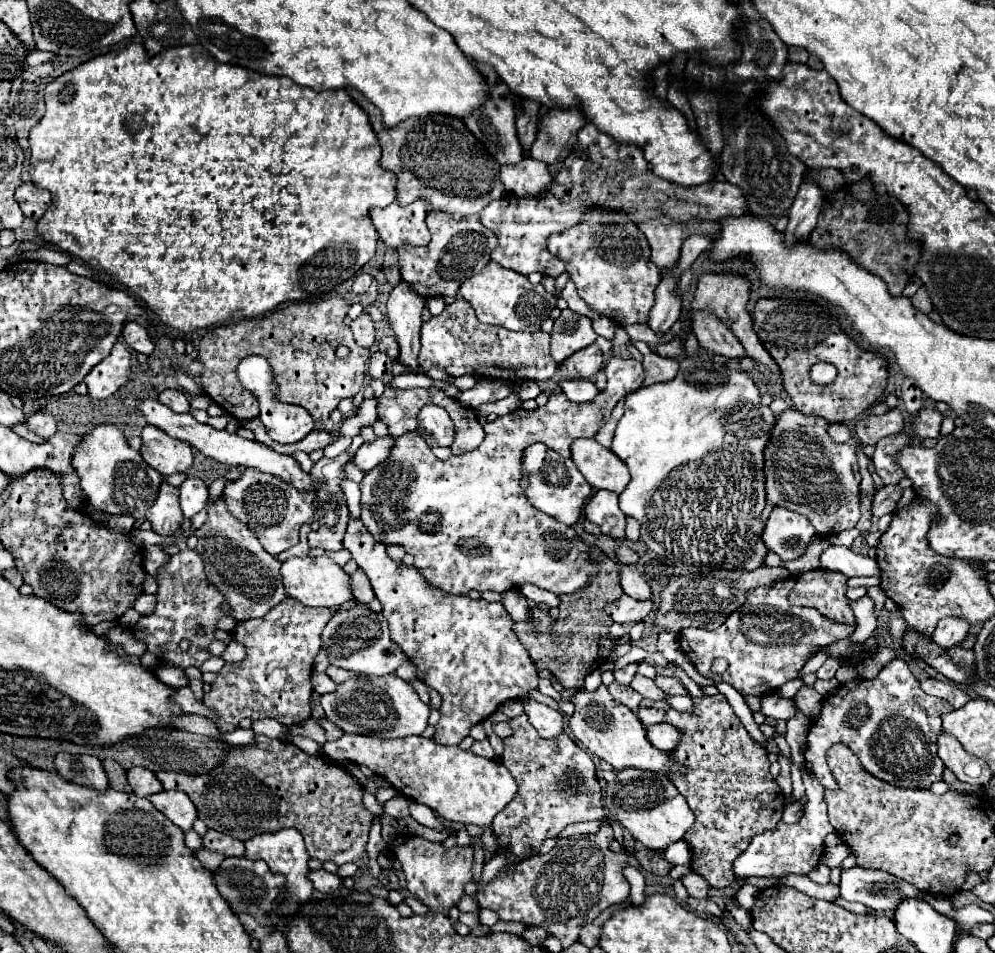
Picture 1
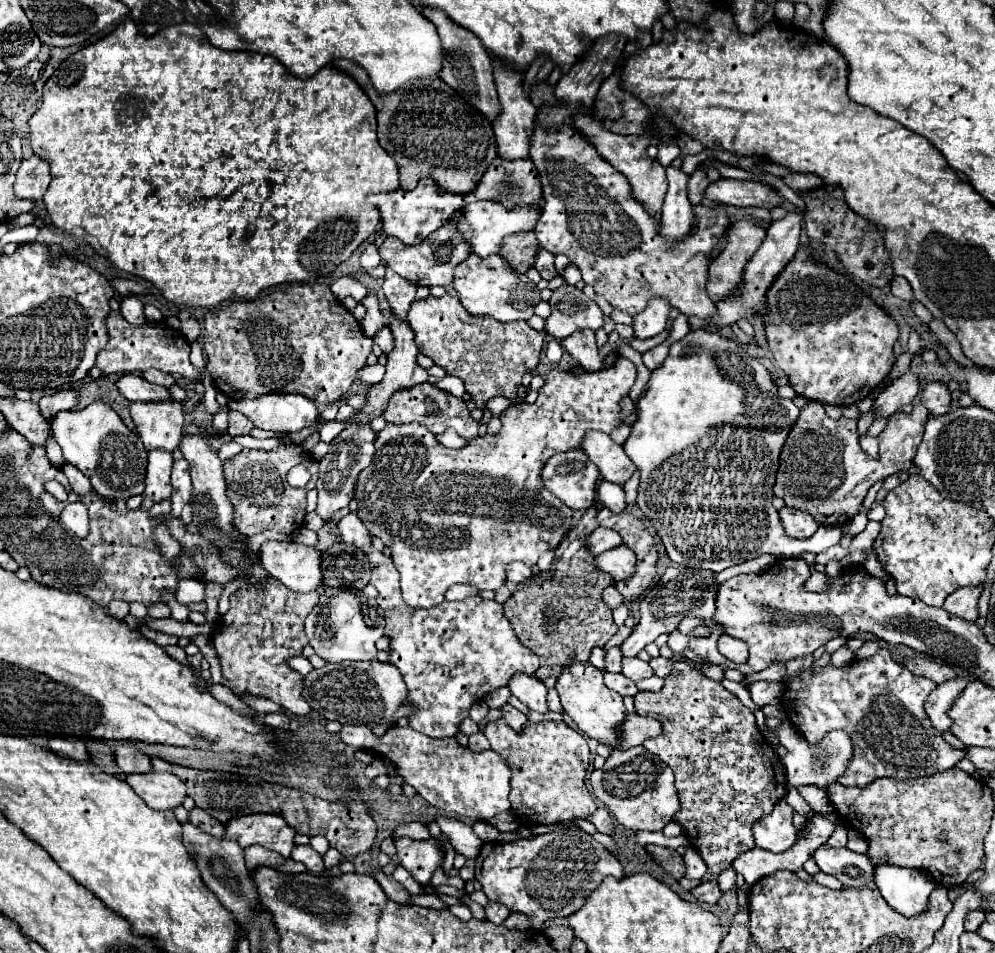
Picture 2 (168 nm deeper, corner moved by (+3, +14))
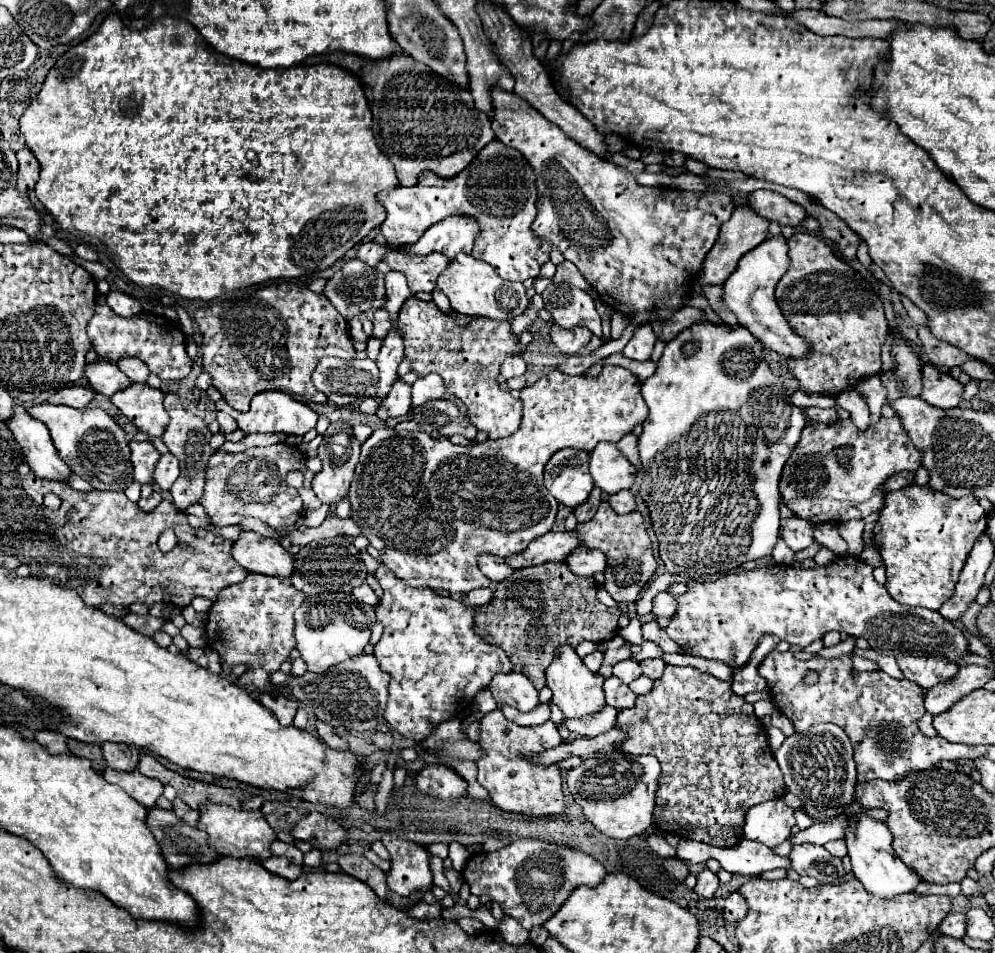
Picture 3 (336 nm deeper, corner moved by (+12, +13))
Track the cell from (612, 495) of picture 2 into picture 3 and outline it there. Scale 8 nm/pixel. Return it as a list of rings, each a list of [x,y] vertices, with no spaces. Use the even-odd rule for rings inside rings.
[[[621,491],[621,493],[615,493],[615,495],[609,495],[609,505],[617,513],[631,513],[631,511],[635,511],[635,499],[633,499],[631,491]]]

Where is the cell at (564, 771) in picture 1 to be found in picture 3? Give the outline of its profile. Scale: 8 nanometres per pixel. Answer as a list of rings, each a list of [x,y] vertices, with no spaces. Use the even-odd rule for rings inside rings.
[[[501,709],[487,713],[481,719],[481,749],[483,755],[477,761],[479,775],[477,781],[485,787],[495,801],[495,805],[503,811],[515,811],[525,815],[553,815],[565,811],[565,795],[563,795],[563,773],[559,763],[541,765],[533,759],[551,747],[561,745],[563,739],[553,721],[547,721],[539,727],[519,727],[507,721]]]

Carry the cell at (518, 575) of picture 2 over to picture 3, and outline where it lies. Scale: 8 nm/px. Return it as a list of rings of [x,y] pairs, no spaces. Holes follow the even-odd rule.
[[[479,555],[479,569],[491,581],[503,581],[505,575],[513,573],[513,569],[507,565],[507,561],[503,557],[497,557],[497,555]]]

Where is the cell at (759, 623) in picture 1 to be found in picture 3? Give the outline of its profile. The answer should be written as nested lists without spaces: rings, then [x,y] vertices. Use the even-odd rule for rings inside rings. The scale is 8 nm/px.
[[[853,555],[837,557],[835,563],[815,569],[795,569],[793,565],[775,563],[771,567],[753,569],[753,571],[733,569],[729,575],[713,583],[691,583],[689,591],[679,597],[679,611],[671,617],[665,631],[677,645],[685,649],[687,655],[723,661],[733,669],[747,665],[763,633],[777,635],[789,645],[797,645],[797,647],[807,647],[813,641],[823,639],[825,633],[839,631],[851,637],[867,639],[867,643],[877,651],[901,651],[901,653],[929,655],[929,657],[945,657],[953,663],[957,659],[971,655],[965,631],[955,627],[953,621],[941,617],[939,611],[897,603],[887,593],[887,589],[873,579],[873,567],[859,561]]]

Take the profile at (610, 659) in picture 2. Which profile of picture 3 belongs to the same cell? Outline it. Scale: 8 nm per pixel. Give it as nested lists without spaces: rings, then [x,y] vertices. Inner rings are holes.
[[[593,651],[593,653],[589,653],[585,659],[583,659],[583,663],[591,669],[591,671],[599,671],[601,669],[601,665],[603,665],[603,653],[601,651]]]

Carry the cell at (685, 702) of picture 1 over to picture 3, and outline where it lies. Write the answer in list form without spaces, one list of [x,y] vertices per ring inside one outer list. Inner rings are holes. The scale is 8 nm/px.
[[[641,675],[641,677],[639,677],[639,679],[635,679],[633,683],[629,683],[629,687],[633,689],[633,693],[635,693],[635,695],[645,695],[645,693],[649,693],[649,691],[653,689],[653,681],[651,681],[649,677]]]

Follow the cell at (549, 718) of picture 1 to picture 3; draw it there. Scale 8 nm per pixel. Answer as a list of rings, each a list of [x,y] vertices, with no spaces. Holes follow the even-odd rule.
[[[515,671],[507,675],[495,675],[489,683],[489,691],[493,693],[499,707],[511,705],[519,711],[531,711],[539,703],[537,689],[523,673]]]

